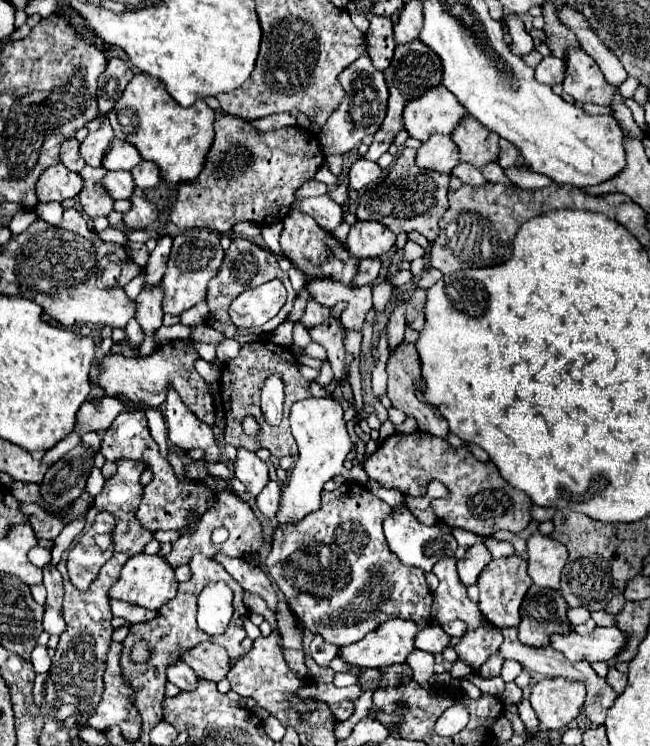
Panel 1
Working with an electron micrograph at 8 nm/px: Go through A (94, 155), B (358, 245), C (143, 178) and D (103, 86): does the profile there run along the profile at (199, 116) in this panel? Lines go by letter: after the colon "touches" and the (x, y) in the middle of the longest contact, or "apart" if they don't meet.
A: touches (111, 127)
B: apart
C: touches (157, 168)
D: touches (121, 95)

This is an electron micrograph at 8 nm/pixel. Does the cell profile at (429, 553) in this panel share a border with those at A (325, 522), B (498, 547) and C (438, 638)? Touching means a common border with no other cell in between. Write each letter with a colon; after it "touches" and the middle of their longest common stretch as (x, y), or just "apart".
A: touches (392, 550)
B: apart
C: apart

